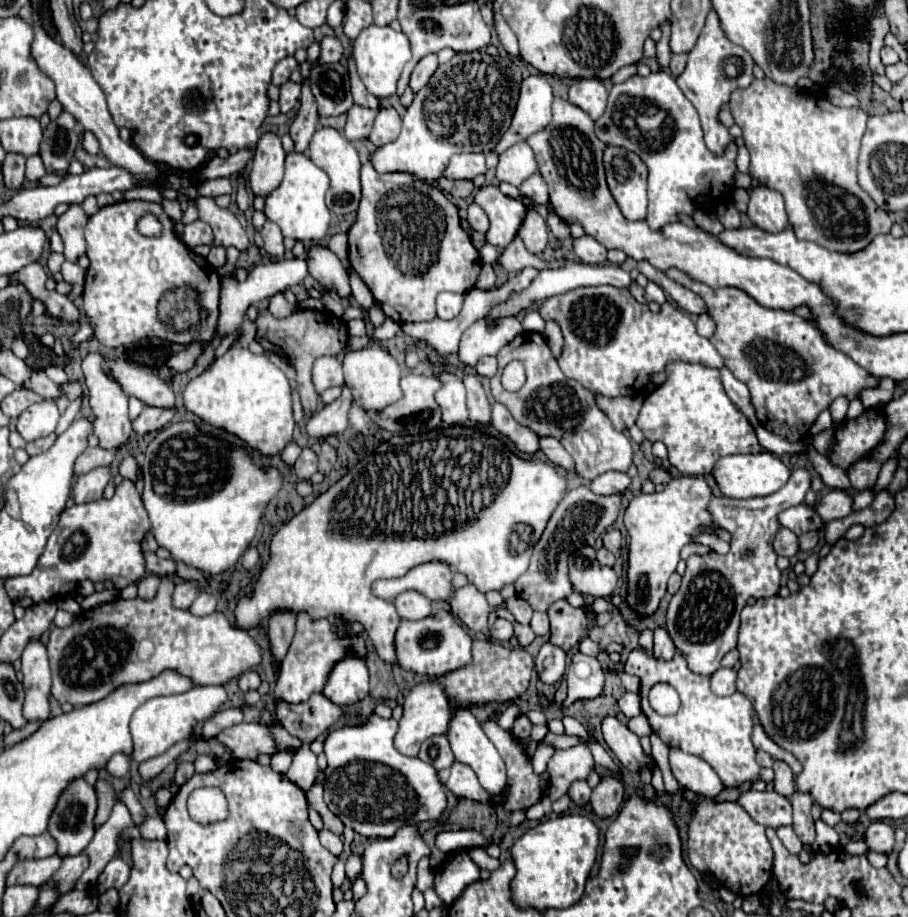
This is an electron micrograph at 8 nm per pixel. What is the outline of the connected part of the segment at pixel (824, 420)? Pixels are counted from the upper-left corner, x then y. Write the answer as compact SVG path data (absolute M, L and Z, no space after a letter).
M825 410L825 412L821 412L821 414L817 416L817 420L815 420L813 428L811 428L811 434L819 434L819 432L831 428L831 426L833 426L833 418L831 418L831 414Z

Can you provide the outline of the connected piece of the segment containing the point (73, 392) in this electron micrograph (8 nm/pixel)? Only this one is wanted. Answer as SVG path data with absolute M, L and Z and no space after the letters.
M69 380L69 382L63 382L63 384L59 384L59 388L61 388L61 394L65 394L69 400L75 400L77 396L81 396L83 394L83 382L77 382L77 380Z

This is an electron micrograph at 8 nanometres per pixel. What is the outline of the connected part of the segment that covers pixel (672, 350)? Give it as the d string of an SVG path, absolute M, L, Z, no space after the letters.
M587 286L575 288L567 294L551 296L539 306L543 320L555 320L561 326L565 346L559 358L559 368L567 378L581 382L587 390L603 396L635 396L647 386L647 378L653 372L665 370L667 362L685 360L693 364L705 364L711 368L721 368L723 358L715 346L697 334L695 324L685 312L675 306L663 306L659 314L653 314L645 304L639 304L629 290L613 286Z

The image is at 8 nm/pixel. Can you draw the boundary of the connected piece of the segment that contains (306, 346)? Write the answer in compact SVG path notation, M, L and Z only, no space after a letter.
M267 308L259 310L255 324L257 324L255 340L269 342L271 346L275 346L275 350L279 350L281 358L285 358L295 368L303 412L305 412L305 416L311 416L317 410L317 400L319 400L319 394L315 392L313 382L311 382L311 366L319 356L325 356L325 354L339 356L347 350L347 342L349 342L347 324L341 318L333 316L331 312L325 314L325 312L315 312L315 310L295 310L291 316L277 320L271 316L271 312Z

